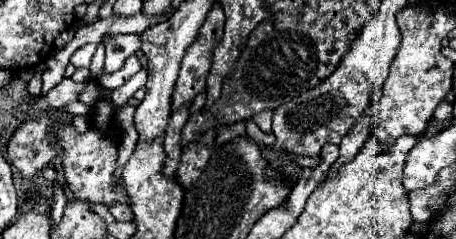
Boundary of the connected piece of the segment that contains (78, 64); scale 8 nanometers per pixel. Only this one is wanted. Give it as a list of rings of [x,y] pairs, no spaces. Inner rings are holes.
[[[87,44],[87,46],[79,48],[79,50],[71,56],[71,64],[73,64],[75,68],[89,68],[91,58],[93,58],[93,54],[95,54],[95,50],[97,50],[97,46],[95,46],[95,44]]]

